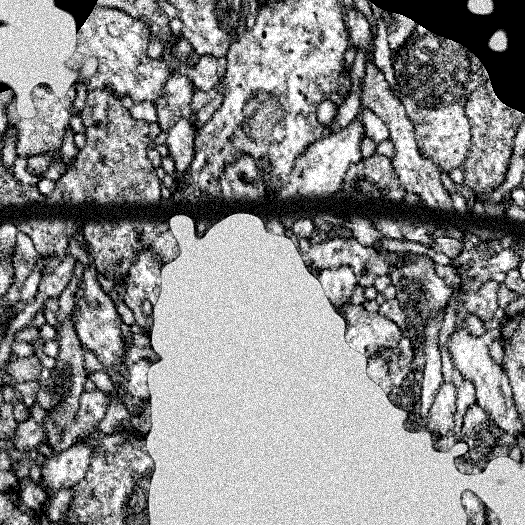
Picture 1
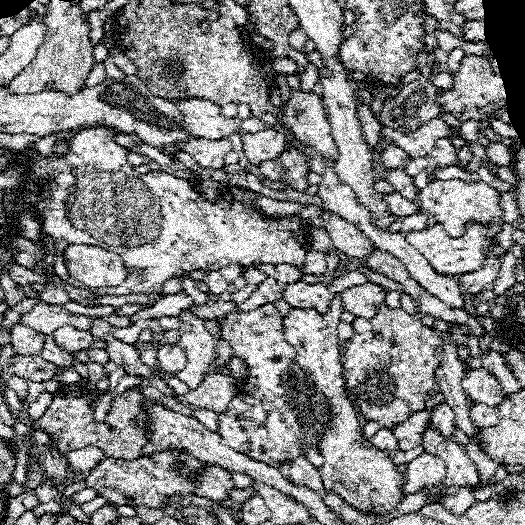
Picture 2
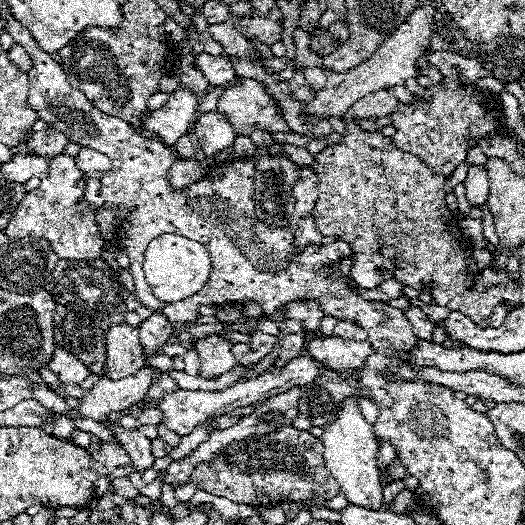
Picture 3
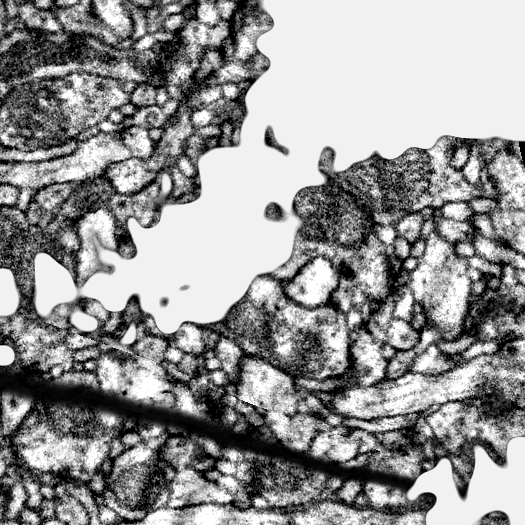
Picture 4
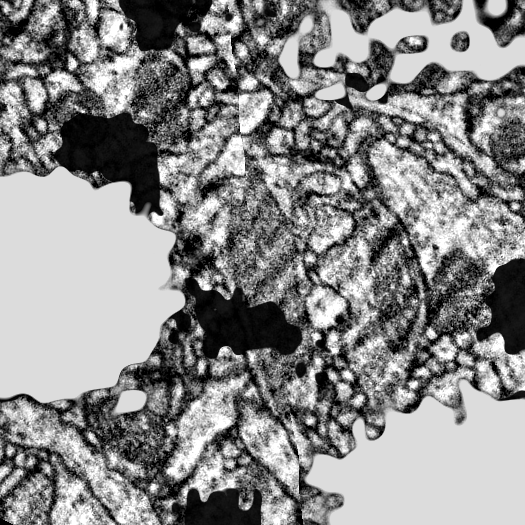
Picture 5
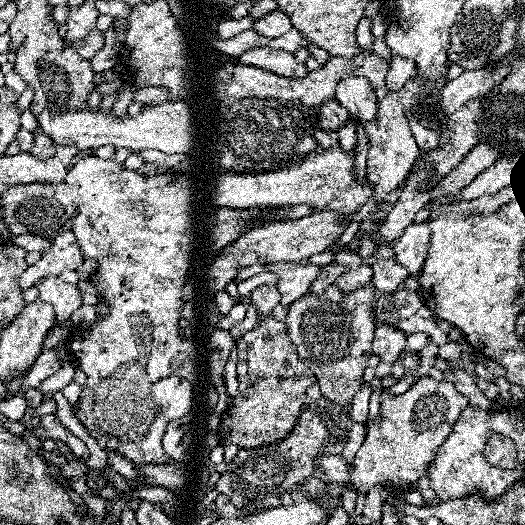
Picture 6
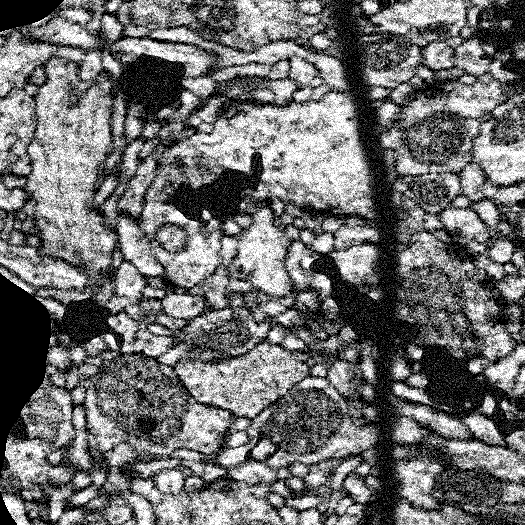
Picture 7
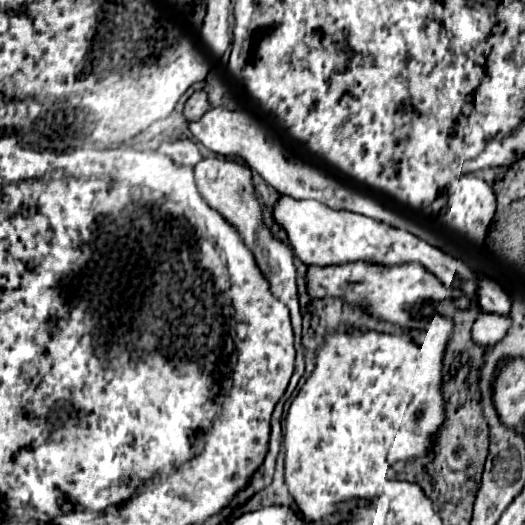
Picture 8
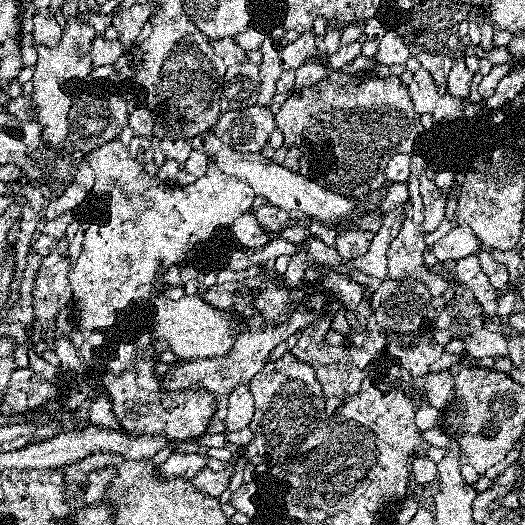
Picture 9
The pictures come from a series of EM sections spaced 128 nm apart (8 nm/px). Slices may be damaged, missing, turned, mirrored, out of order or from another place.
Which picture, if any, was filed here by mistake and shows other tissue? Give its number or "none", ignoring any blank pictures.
8

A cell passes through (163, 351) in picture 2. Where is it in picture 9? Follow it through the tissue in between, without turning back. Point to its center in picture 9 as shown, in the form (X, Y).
(291, 420)

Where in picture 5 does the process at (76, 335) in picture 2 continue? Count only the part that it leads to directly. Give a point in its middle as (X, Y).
(326, 308)

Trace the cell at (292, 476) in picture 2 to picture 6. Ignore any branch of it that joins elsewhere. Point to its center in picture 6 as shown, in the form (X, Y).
(295, 241)

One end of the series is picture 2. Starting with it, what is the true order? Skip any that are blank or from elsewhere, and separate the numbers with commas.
2, 6, 7, 9, 4, 5, 1, 3

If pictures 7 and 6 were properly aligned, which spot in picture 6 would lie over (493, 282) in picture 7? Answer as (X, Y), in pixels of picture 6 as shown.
(238, 58)

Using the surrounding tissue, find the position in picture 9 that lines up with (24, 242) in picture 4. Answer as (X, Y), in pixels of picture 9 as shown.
(376, 144)

